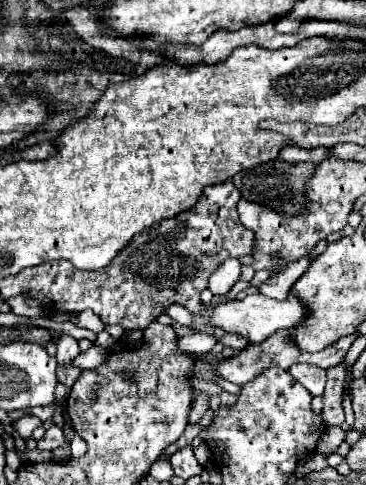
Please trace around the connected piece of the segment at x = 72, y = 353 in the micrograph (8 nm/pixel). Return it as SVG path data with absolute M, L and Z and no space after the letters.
M60 336L60 340L56 344L58 344L58 354L56 354L58 366L70 366L70 362L80 354L76 338L72 338L72 336Z

